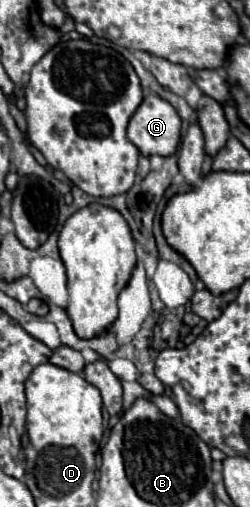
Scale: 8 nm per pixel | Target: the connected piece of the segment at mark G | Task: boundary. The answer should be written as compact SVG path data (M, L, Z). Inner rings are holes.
M146 95L128 123L128 139L146 157L174 155L180 143L180 117L158 95Z

